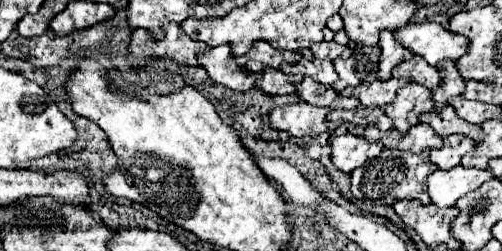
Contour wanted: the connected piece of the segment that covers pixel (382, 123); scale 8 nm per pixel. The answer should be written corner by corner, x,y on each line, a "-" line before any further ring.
360,106
356,110
332,110
330,120
338,120
338,118
342,118
346,122
352,122
352,124
364,124
364,126
376,124
382,132
386,132
394,126
392,118
386,116
384,110
378,108
378,106
374,106
374,108
362,108

